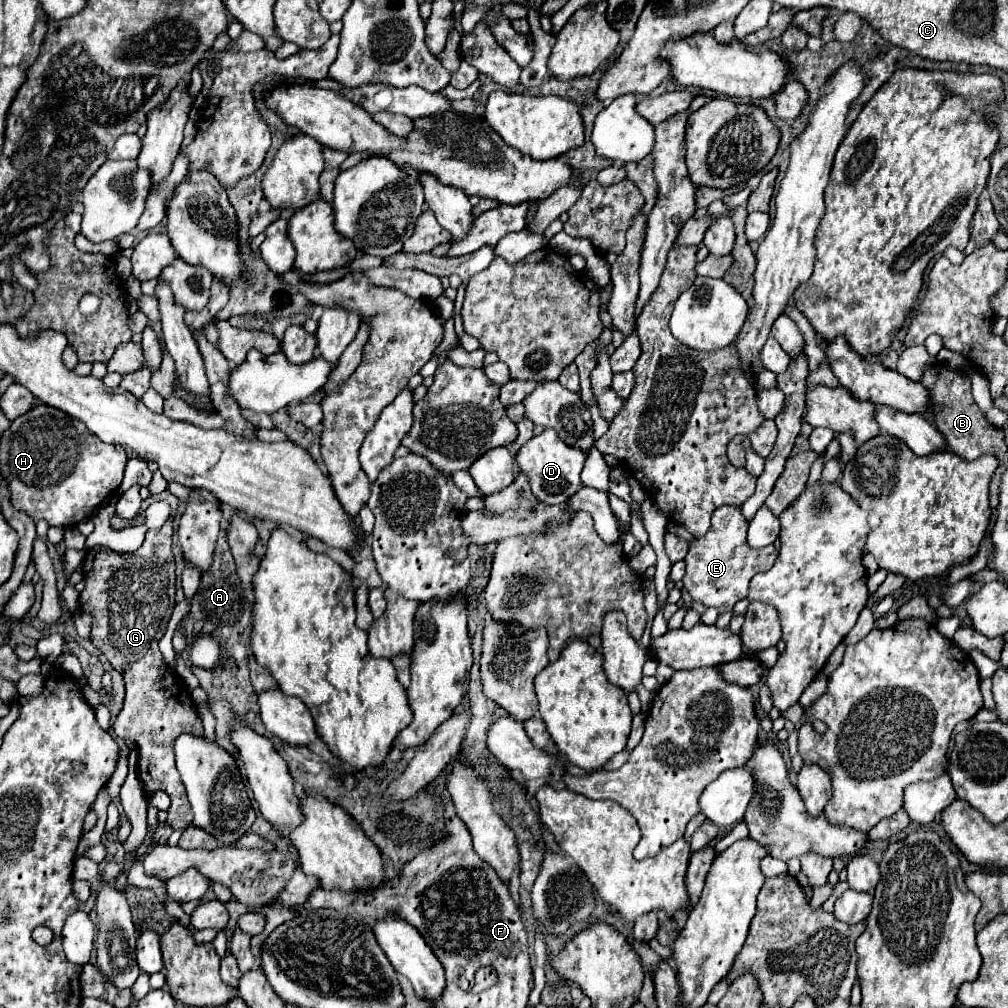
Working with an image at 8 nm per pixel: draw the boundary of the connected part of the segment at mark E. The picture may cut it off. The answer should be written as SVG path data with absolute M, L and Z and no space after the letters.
M721 506L713 512L711 528L705 536L691 542L687 552L685 564L687 572L683 578L685 590L691 594L693 600L701 602L703 606L713 606L719 614L733 610L733 606L747 596L749 582L755 574L765 572L773 566L777 558L775 546L765 546L759 550L749 548L747 544L747 520L741 514L739 506Z

